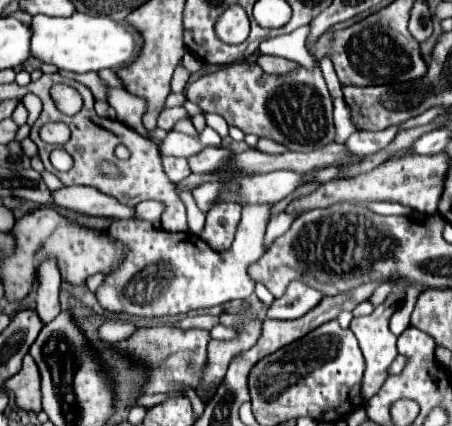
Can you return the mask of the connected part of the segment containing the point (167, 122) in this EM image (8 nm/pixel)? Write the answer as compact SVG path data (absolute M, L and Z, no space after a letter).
M172 107L172 109L164 109L157 119L157 126L160 126L164 130L170 131L176 121L180 120L180 117L186 117L188 113L182 109L182 107Z

